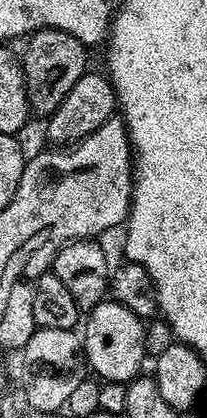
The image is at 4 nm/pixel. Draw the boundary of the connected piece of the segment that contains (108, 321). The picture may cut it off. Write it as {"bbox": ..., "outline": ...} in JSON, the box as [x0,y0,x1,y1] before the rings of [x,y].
{"bbox":[84,298,147,384],"outline":[[[113,298],[100,301],[95,308],[89,309],[87,316],[90,317],[84,320],[84,347],[89,371],[111,384],[126,384],[133,380],[143,371],[142,363],[146,360],[147,325],[139,316],[132,314],[128,306]]]}

